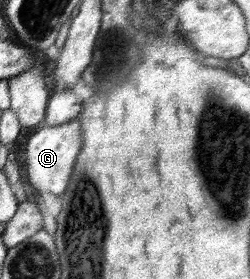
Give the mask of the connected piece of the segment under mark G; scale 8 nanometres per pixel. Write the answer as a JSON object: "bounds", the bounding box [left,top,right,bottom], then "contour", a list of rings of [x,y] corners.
{"bounds":[23,118,82,197],"contour":[[[79,118],[71,120],[69,123],[63,125],[49,127],[47,125],[39,128],[37,132],[29,137],[27,141],[27,148],[23,155],[23,166],[27,171],[27,179],[31,184],[32,188],[35,188],[39,195],[43,191],[49,191],[57,197],[61,196],[63,191],[66,190],[68,183],[70,183],[72,171],[74,171],[74,165],[77,161],[79,152],[81,151],[82,145],[82,121]]]}

